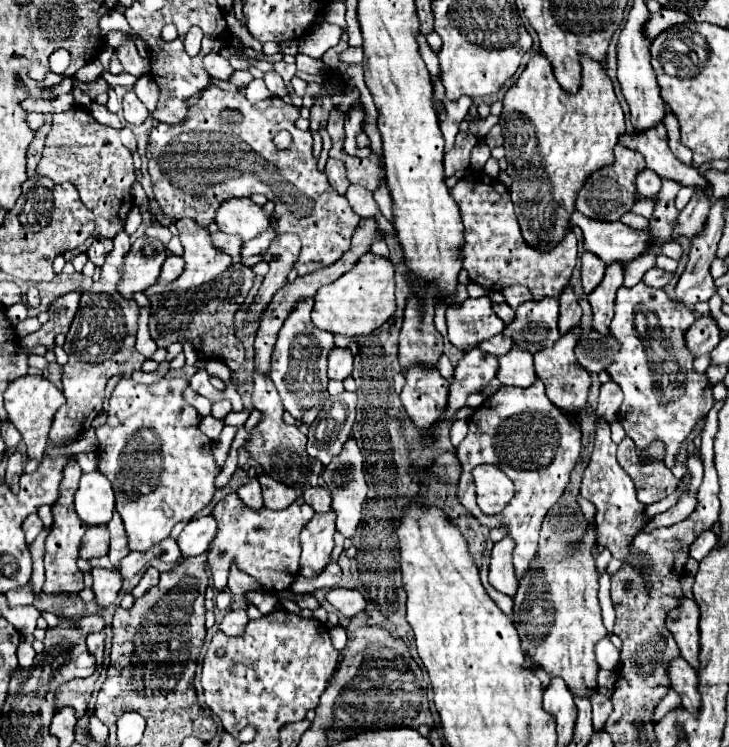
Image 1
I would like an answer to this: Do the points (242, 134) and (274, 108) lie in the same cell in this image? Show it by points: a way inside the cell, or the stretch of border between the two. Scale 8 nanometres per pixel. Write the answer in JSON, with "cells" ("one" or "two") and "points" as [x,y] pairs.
{"cells":"one","points":[[261,121]]}

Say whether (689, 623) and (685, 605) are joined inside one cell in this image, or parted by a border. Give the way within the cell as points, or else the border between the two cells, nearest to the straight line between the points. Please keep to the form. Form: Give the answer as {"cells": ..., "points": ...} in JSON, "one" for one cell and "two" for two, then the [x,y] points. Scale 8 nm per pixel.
{"cells":"one","points":[[693,619]]}

